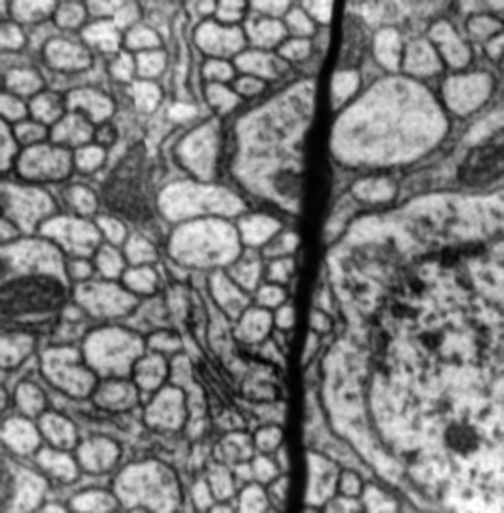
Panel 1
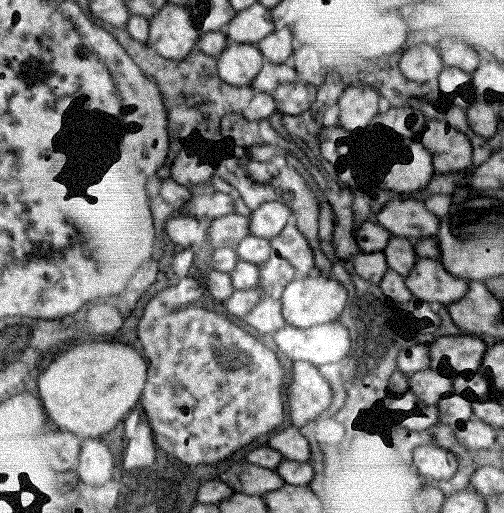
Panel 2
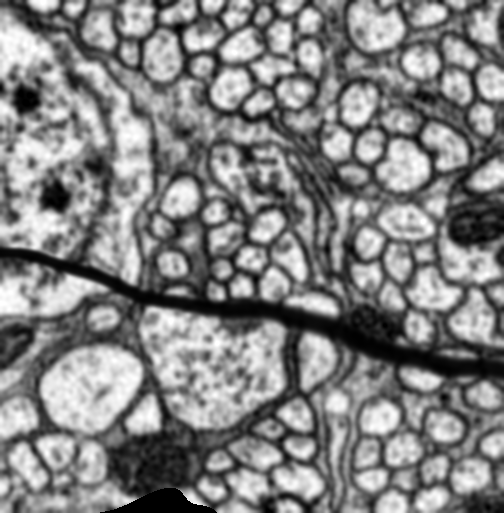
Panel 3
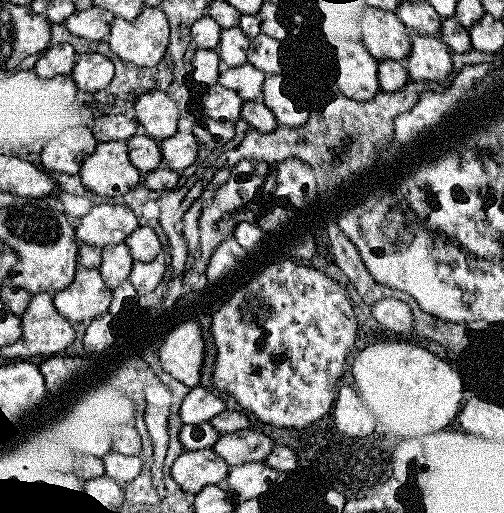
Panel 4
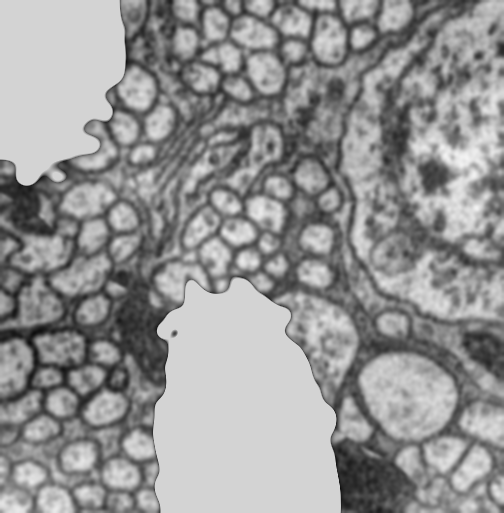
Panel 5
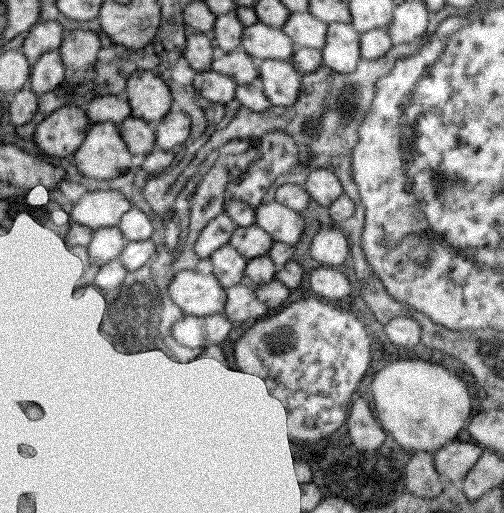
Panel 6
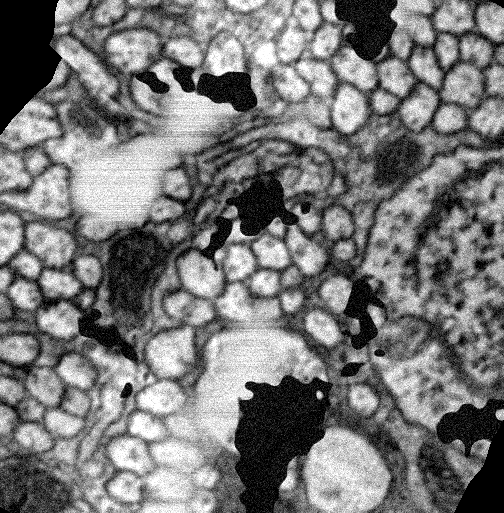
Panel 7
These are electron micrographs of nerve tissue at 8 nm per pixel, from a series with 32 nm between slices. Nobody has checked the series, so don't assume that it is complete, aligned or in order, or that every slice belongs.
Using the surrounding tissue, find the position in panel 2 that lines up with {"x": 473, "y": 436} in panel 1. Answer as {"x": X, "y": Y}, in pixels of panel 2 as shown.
{"x": 22, "y": 73}

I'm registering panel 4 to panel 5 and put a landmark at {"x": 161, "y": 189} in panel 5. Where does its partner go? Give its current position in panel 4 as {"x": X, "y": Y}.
{"x": 185, "y": 217}

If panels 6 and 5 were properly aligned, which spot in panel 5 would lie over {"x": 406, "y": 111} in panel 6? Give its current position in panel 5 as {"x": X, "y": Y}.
{"x": 395, "y": 103}

